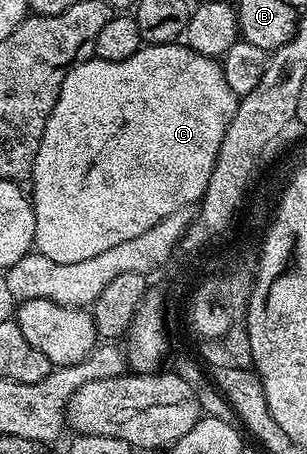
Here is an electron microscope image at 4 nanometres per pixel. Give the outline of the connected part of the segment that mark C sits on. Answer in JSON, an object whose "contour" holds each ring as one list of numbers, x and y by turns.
{"contour":[[185,43,146,44,132,58,124,62,108,62,91,58,75,64,58,91,56,106,46,119,44,138,40,142,40,150,36,150,34,169,28,177,34,183,32,203,34,205,34,248,44,258,52,258,52,262,84,262,84,258,96,258,103,250,109,250,120,242,128,242,128,238,140,238,144,230,152,230,160,218,168,218,172,210,189,208,197,205,206,192,208,178,212,178,212,170,216,166,216,154,220,152,220,142,224,142,224,134,228,130,228,122,238,109,239,97,224,82,221,63,217,59,201,56]]}

